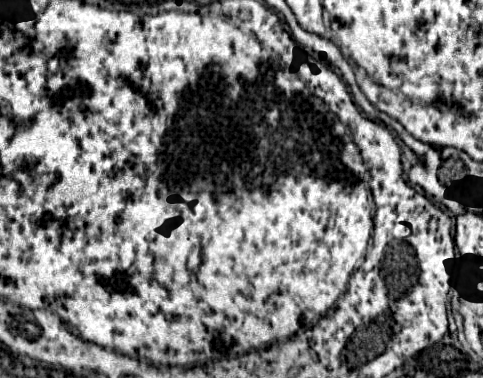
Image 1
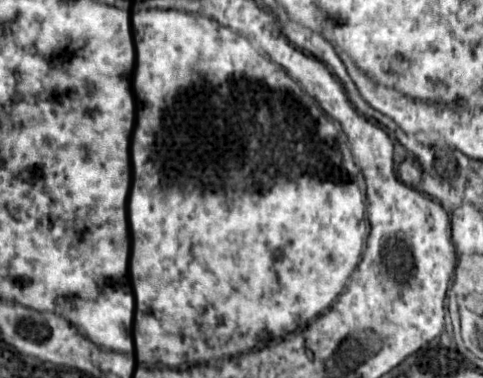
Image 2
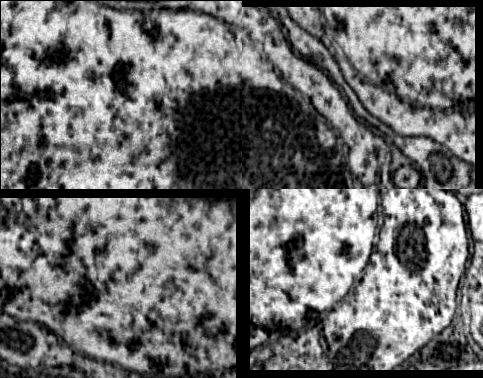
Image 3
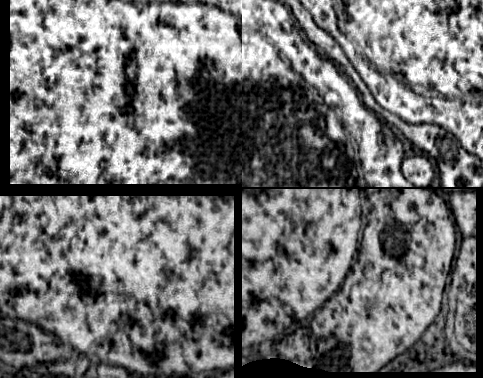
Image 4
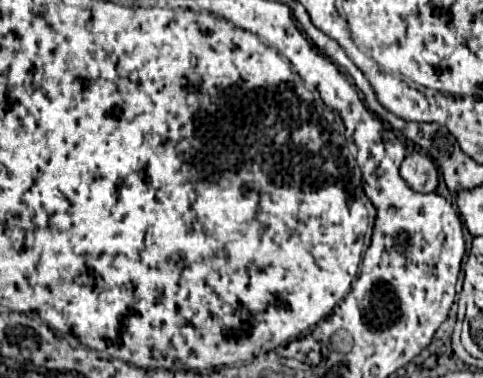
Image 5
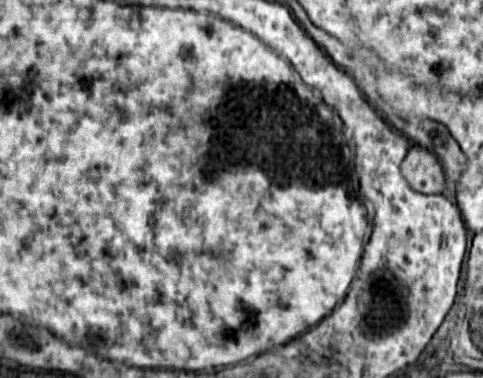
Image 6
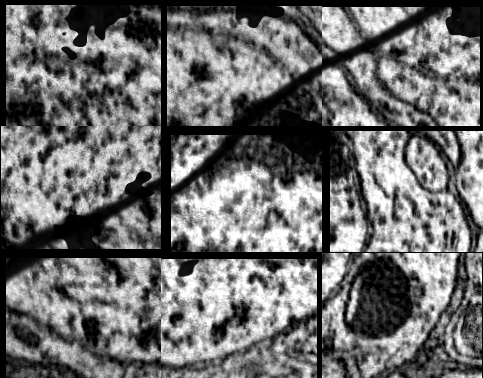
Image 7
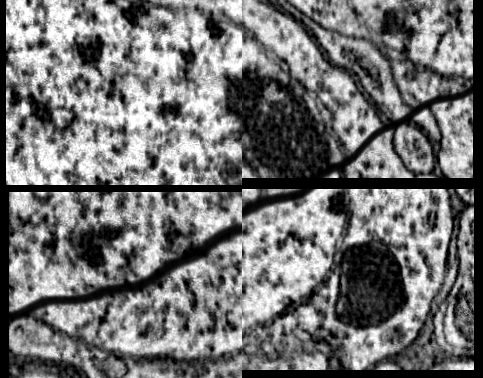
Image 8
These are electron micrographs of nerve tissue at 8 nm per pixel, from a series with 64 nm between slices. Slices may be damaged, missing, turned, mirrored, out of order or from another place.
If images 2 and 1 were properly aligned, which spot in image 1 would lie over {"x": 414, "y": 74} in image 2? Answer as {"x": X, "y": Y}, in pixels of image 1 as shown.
{"x": 418, "y": 74}

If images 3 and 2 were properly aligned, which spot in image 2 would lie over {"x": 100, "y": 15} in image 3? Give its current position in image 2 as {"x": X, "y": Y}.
{"x": 108, "y": 16}

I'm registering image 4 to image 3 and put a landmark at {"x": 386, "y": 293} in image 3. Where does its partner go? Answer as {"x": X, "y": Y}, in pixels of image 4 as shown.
{"x": 370, "y": 294}

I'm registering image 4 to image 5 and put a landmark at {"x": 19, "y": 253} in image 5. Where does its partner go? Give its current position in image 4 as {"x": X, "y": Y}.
{"x": 11, "y": 259}

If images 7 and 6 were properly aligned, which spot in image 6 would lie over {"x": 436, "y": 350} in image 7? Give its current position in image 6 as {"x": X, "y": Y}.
{"x": 439, "y": 353}

